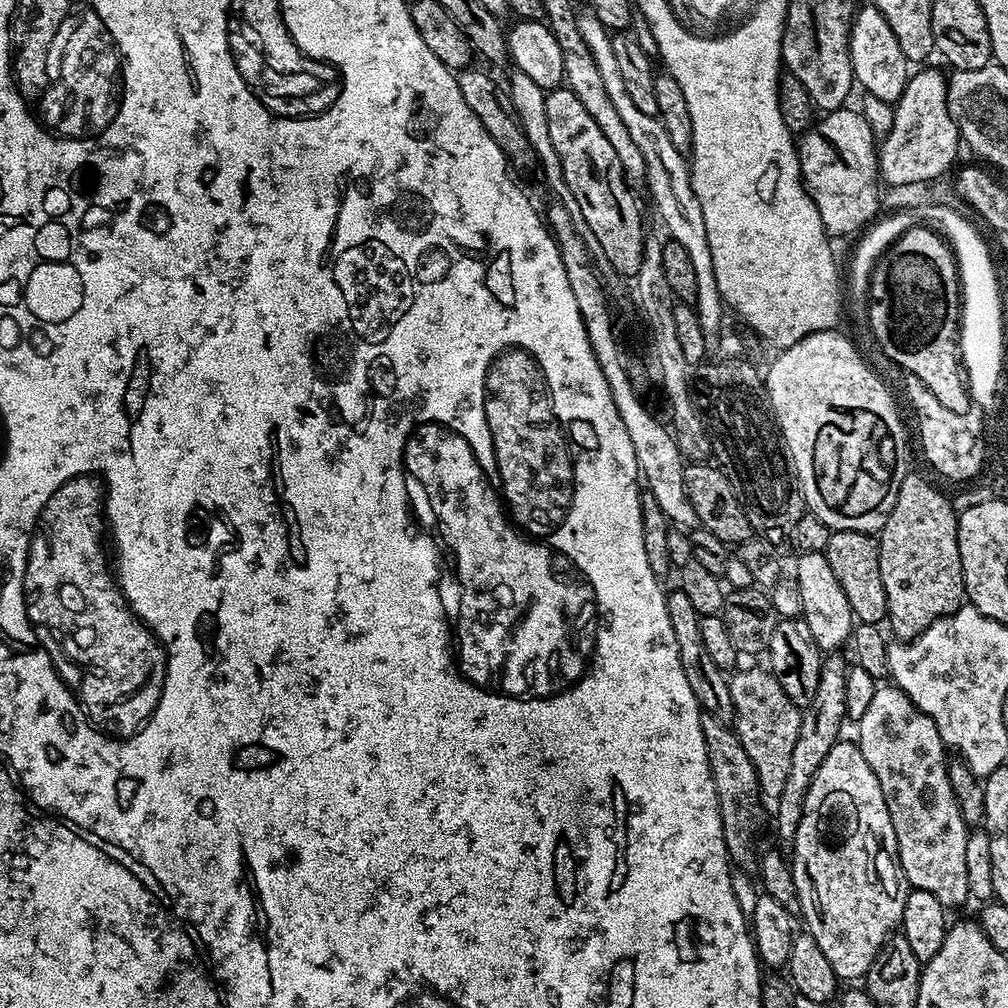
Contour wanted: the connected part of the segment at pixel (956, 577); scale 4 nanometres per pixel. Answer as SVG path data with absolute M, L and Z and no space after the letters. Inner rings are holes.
M909 474L906 478L902 478L902 486L898 486L898 498L894 502L894 510L890 510L890 514L886 518L884 527L878 533L880 541L880 565L882 566L882 586L886 586L886 606L888 607L887 627L892 627L892 632L897 641L907 642L913 640L918 634L922 634L922 630L926 630L934 621L943 616L949 616L958 611L965 603L964 595L964 579L962 578L962 562L958 554L958 530L956 529L956 521L958 513L952 508L952 501L943 491L940 492L932 484L927 484L922 477L916 474Z

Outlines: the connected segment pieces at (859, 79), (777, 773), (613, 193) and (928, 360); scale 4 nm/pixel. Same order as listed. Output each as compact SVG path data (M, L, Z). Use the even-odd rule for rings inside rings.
M861 7L852 17L852 33L848 35L848 45L855 83L859 87L861 84L867 95L882 98L882 102L895 105L908 85L910 62L906 54L902 54L902 46L898 46L898 38L894 38L894 30L890 30L890 22L882 18L877 8Z
M742 668L733 671L728 680L735 708L734 731L742 750L746 750L746 754L750 754L750 762L754 762L761 793L776 802L789 777L802 712L794 706L794 702L790 702L790 698L786 698L779 675L772 673L771 676L760 668Z
M567 86L553 88L545 98L546 118L549 120L550 139L554 142L554 148L561 159L562 170L565 174L565 182L568 183L571 199L576 200L580 207L579 219L588 223L592 236L596 239L598 247L604 251L608 264L620 276L634 278L638 274L638 266L642 266L642 250L646 233L644 224L640 221L640 208L636 205L633 189L628 187L624 180L624 171L618 162L618 154L614 154L614 146L606 142L606 134L598 130L598 122L590 118L590 110L582 106L578 94L574 94Z
M931 227L910 229L876 261L869 282L868 310L870 326L891 362L920 378L946 410L966 414L971 409L971 394L958 343L961 290L957 264L951 247Z

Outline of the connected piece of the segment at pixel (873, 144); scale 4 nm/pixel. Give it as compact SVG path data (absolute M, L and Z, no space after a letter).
M852 106L835 108L833 112L821 115L818 123L809 128L807 132L799 137L798 151L800 154L800 179L803 180L804 187L808 189L808 193L814 202L814 206L818 206L818 214L822 218L824 229L828 232L829 237L836 238L836 236L848 236L851 232L858 231L859 228L862 228L861 230L867 229L869 225L877 219L878 215L876 215L876 211L880 208L880 188L882 189L881 174L878 167L878 140L877 137L873 136L864 115L857 111L857 109L855 112L855 110L852 109Z

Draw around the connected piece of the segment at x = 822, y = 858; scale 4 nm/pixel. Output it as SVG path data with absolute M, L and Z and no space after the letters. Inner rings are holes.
M846 738L841 739L814 774L790 849L790 867L800 899L799 915L804 915L807 932L814 936L819 949L826 954L836 977L844 982L859 981L856 980L859 976L860 979L867 977L878 950L882 950L889 936L900 928L905 893L900 892L902 873L896 858L894 822L890 822L882 786L878 786L874 770L866 766L859 743L852 741L851 744Z

